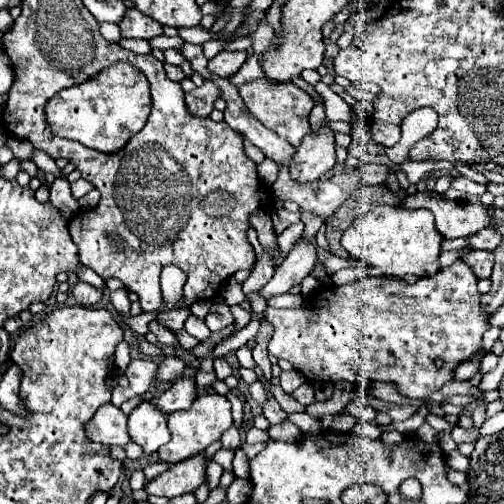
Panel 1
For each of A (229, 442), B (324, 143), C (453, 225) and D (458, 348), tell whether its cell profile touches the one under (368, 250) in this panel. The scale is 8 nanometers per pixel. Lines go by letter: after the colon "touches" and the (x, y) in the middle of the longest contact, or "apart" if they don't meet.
A: apart
B: apart
C: touches (415, 208)
D: touches (404, 279)

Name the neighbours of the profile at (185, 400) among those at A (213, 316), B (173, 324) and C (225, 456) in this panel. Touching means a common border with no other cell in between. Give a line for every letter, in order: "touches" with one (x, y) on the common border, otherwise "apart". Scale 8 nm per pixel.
A: apart
B: apart
C: apart

